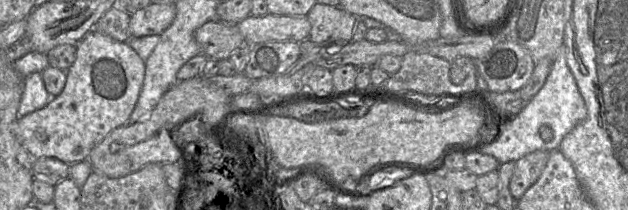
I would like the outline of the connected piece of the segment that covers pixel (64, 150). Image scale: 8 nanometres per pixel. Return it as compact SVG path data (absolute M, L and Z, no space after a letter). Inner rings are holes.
M94 28L76 44L76 59L66 72L62 92L43 108L18 120L18 138L33 159L52 157L71 165L88 159L92 149L130 117L140 94L145 62L129 46Z

